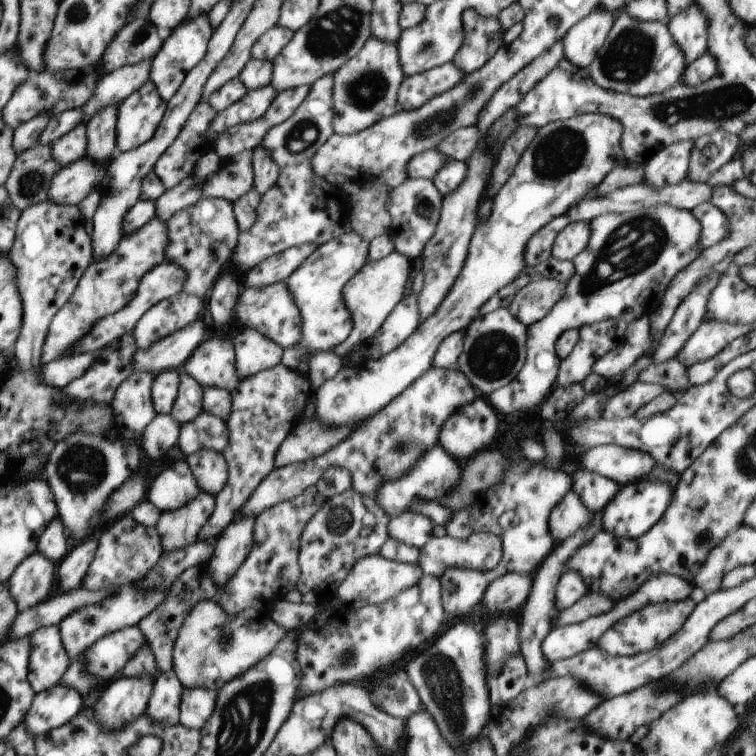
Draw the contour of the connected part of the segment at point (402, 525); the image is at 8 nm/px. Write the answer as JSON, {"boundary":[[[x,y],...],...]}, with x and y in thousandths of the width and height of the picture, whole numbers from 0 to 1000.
{"boundary":[[[537,676],[526,683],[517,684],[513,704],[521,714],[556,728],[573,709],[573,698],[573,688],[561,679]]]}

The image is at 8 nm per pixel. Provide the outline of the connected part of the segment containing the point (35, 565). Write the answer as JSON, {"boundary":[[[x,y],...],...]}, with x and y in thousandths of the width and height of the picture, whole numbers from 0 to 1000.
{"boundary":[[[50,730],[34,737],[11,767],[22,808],[28,811],[61,794],[69,778],[69,767],[71,745],[66,739]]]}

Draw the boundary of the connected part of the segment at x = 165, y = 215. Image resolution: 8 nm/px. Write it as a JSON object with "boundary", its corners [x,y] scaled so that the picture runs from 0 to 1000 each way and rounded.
{"boundary":[[[257,231],[247,233],[230,249],[220,250],[220,254],[205,265],[205,287],[218,295],[233,282],[257,272],[270,262],[266,254],[270,243],[262,242]]]}

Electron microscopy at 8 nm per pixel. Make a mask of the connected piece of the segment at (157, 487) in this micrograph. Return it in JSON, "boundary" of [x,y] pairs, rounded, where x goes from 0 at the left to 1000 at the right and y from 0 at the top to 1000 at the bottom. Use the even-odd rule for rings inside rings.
{"boundary":[[[246,610],[221,614],[196,646],[193,661],[214,679],[231,676],[266,652],[261,635]]]}

